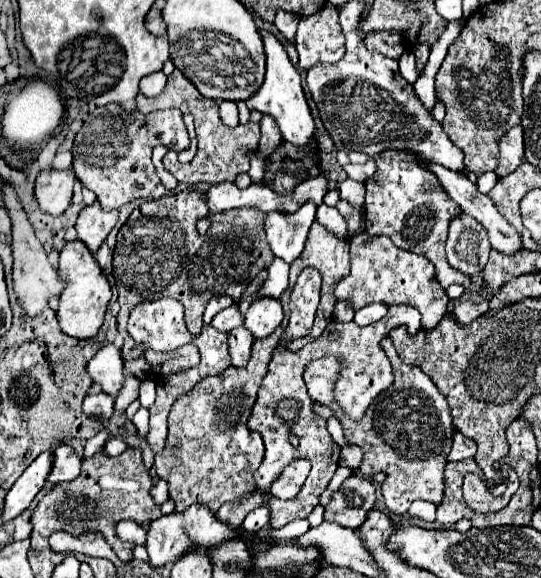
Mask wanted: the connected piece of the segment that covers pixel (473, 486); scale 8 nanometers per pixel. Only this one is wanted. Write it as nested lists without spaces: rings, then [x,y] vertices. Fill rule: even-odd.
[[[513,469],[509,470],[509,479],[507,484],[507,490],[502,496],[492,496],[484,484],[484,478],[478,476],[478,474],[468,474],[464,478],[464,500],[468,506],[472,506],[472,510],[476,512],[494,512],[494,510],[500,510],[500,506],[504,508],[510,498],[514,496],[514,492],[519,487],[519,478]]]

